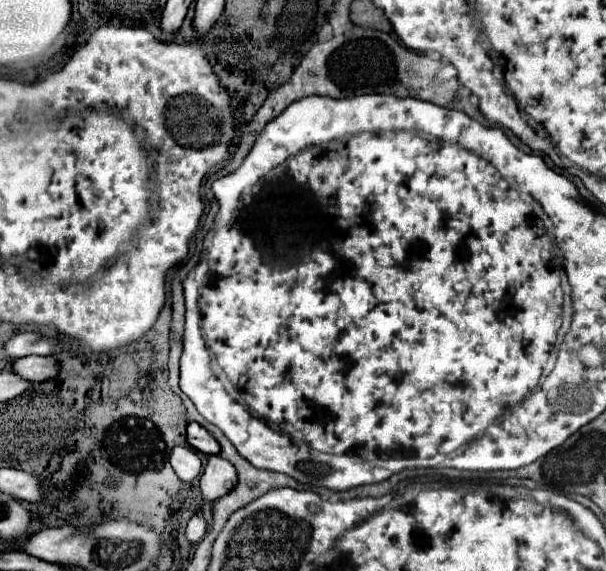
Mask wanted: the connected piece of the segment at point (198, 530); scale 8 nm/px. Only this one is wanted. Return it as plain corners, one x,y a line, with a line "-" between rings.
195,515
195,517
191,517
191,519
189,519
189,525
187,525
187,529
185,529
187,539
189,539
191,543
197,543
197,541
203,539
205,533
207,533
207,523
205,523
203,515

